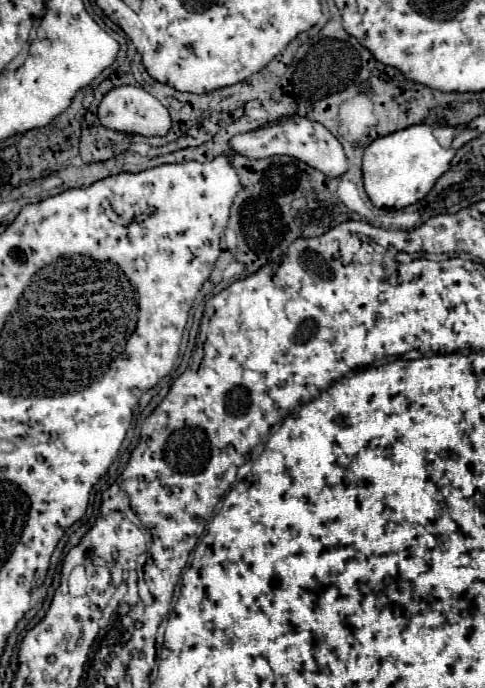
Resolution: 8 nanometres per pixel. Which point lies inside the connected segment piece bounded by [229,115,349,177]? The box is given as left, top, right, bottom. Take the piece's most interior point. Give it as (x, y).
(302, 139)

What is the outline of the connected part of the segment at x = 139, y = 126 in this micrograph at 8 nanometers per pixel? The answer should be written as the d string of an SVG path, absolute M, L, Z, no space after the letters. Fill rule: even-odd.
M123 85L123 87L115 87L111 89L101 105L99 105L99 119L101 125L113 131L121 131L121 133L129 133L129 135L145 135L145 137L163 137L169 133L171 129L171 117L167 107L163 107L153 95L149 95L145 89L141 87L131 87L131 85Z

